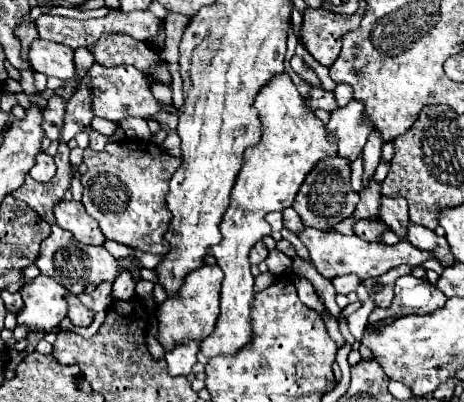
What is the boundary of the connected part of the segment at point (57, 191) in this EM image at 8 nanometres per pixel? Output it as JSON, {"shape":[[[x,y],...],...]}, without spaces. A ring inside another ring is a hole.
{"shape":[[[59,143],[59,149],[55,153],[54,161],[57,163],[57,173],[47,185],[39,185],[29,174],[25,176],[25,181],[15,193],[15,199],[25,201],[33,211],[39,213],[39,217],[47,219],[51,225],[55,223],[53,217],[53,205],[57,201],[63,201],[65,191],[71,185],[71,163],[69,163],[69,147],[65,143]]]}

